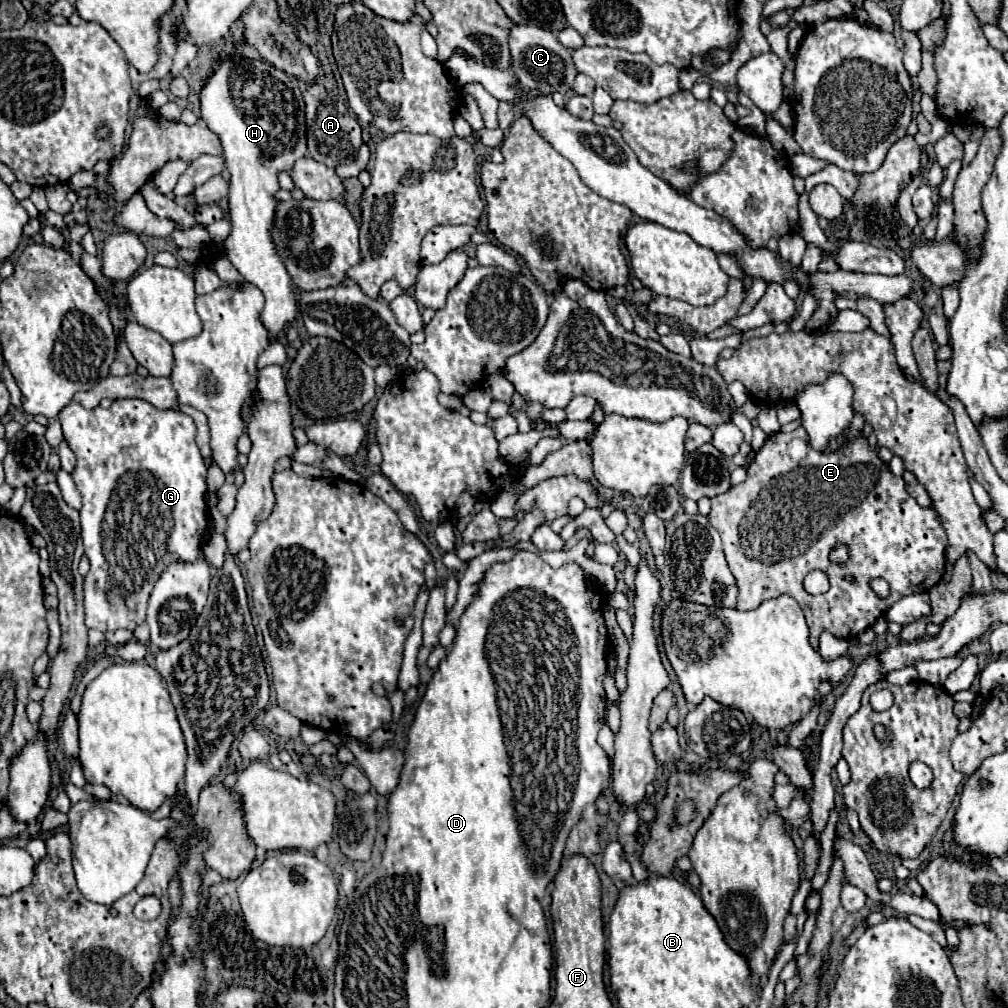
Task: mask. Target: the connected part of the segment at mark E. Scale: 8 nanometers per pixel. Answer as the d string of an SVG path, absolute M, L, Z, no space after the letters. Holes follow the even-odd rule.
M798 428L788 434L778 432L768 436L766 444L760 448L760 452L756 452L752 464L748 466L746 480L712 500L712 512L708 520L722 536L728 568L740 588L736 608L752 610L780 594L792 596L806 614L810 640L818 650L818 638L822 632L852 640L870 628L876 618L884 616L890 604L902 596L928 592L932 586L936 586L942 580L946 568L948 538L934 508L920 508L920 504L916 504L916 500L906 492L904 480L896 478L888 470L888 464L876 456L862 434L852 444L844 442L840 452L816 452L806 448L804 458L800 460L794 460L788 454L788 444L792 440L808 442L808 434L804 428ZM838 544L844 544L850 554L848 562L844 564L832 562L828 556ZM812 570L822 570L828 576L828 592L812 596L804 590L802 580ZM846 574L854 576L852 584L842 580ZM872 578L884 578L890 584L888 598L882 600L872 592L868 584Z

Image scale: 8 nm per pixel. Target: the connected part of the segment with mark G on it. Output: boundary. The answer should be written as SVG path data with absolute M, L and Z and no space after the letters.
M124 398L124 400L114 400L112 406L108 410L104 408L84 408L78 402L70 402L60 414L58 414L60 422L62 422L62 432L64 438L68 440L72 452L76 454L76 466L72 470L72 480L82 496L82 510L80 510L80 534L84 538L84 546L86 546L86 556L90 560L90 572L84 578L84 608L86 608L86 626L88 628L96 628L100 632L108 632L108 630L134 630L136 626L140 626L146 618L146 602L148 596L156 584L156 580L160 578L160 572L164 572L164 568L168 564L174 562L196 562L204 558L202 552L202 544L208 538L208 504L206 504L206 464L204 458L200 456L200 450L194 442L194 434L196 434L196 424L194 420L180 412L178 408L170 408L170 410L156 410L152 408L152 404L144 402L144 400L134 400L134 398Z

